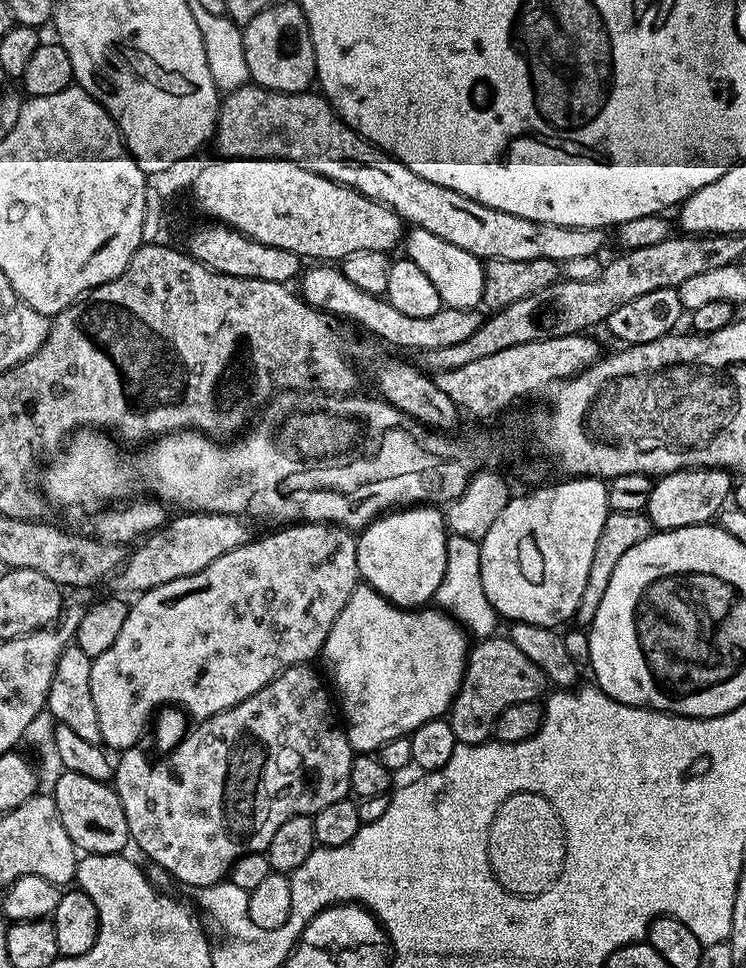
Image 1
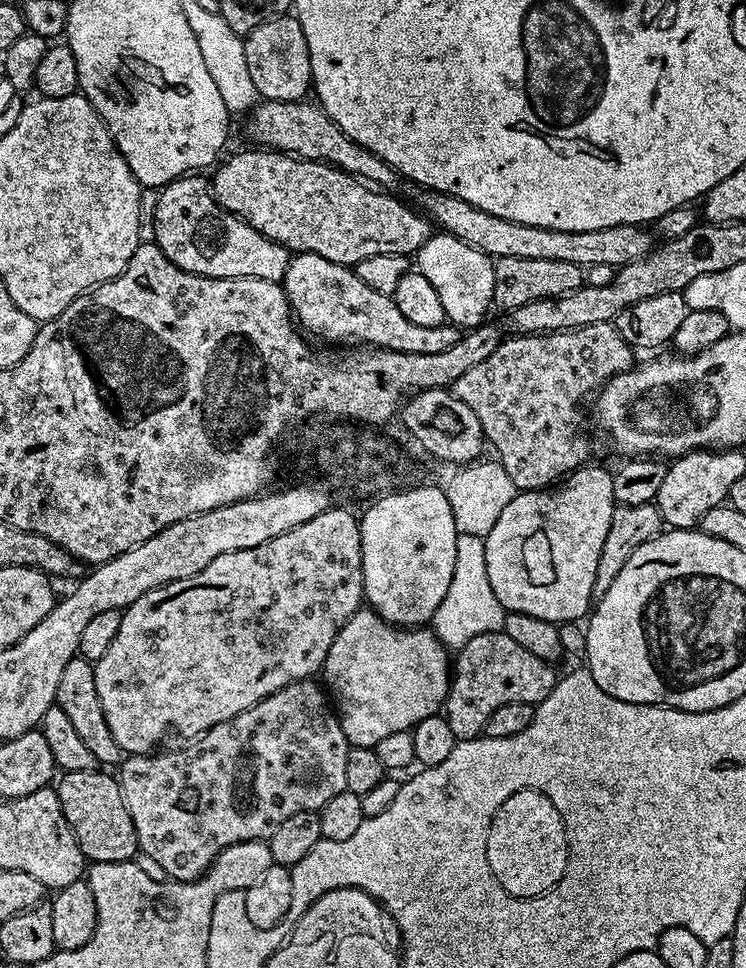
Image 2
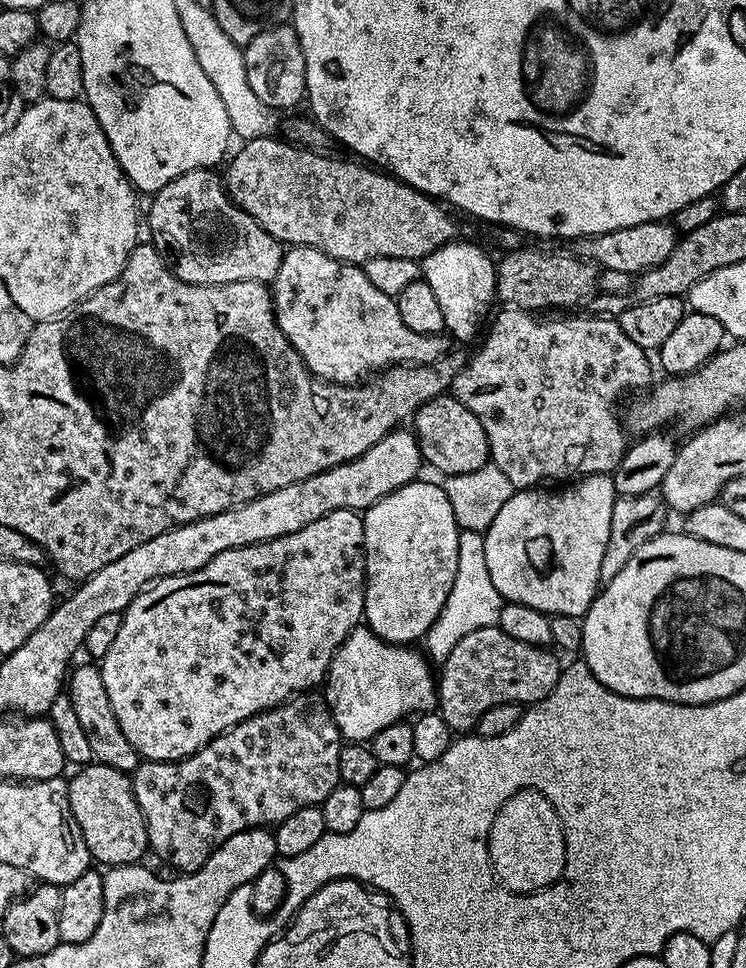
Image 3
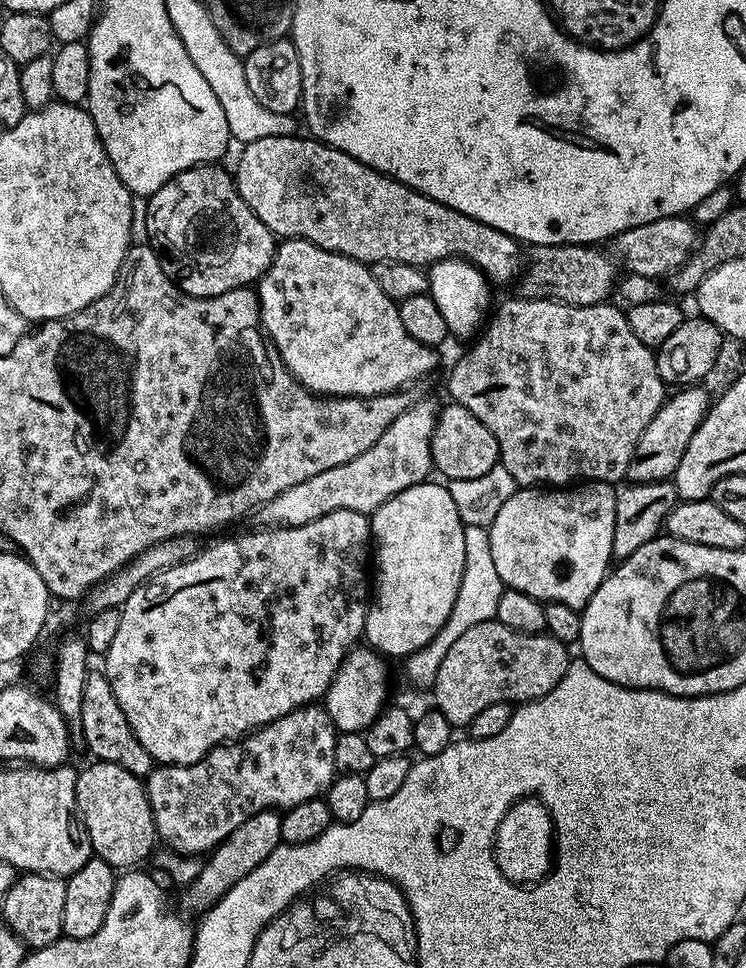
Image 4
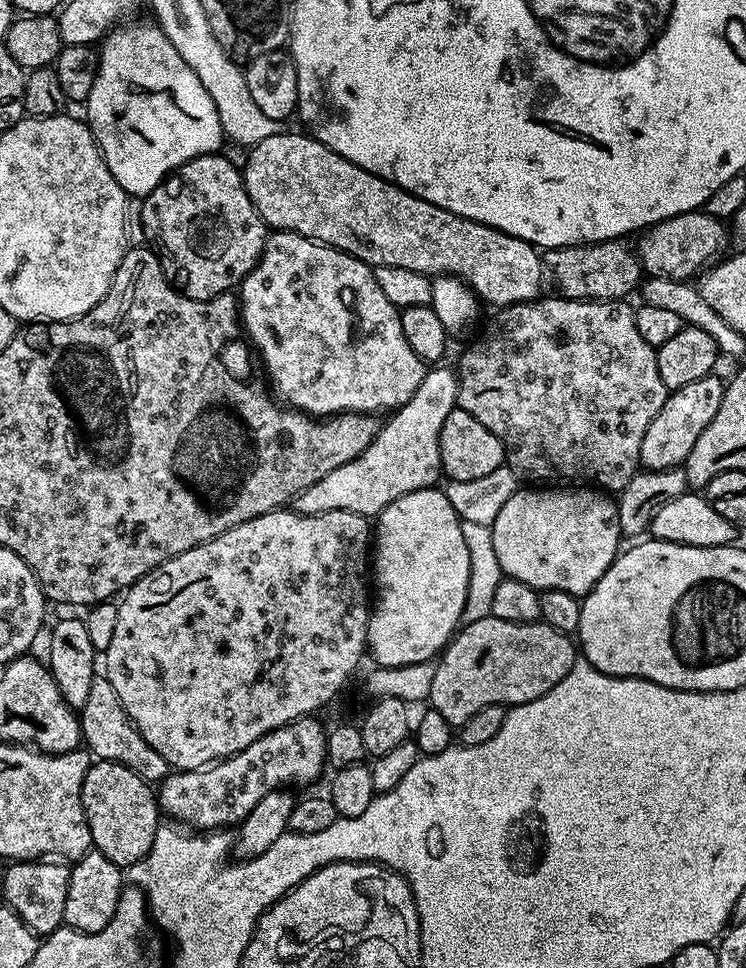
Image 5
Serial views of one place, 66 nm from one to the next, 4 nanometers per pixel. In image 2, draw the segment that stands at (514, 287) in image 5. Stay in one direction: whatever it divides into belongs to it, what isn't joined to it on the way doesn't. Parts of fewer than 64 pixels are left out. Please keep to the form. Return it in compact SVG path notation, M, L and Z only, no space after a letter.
M252 151L256 152L240 152L215 169L216 177L211 177L210 180L212 195L223 208L293 253L313 252L322 254L322 258L330 258L330 262L354 266L362 262L362 258L374 258L374 254L402 254L411 257L433 235L433 225L423 211L416 209L415 212L410 205L403 204L398 197L392 196L396 194L381 190L361 180L359 176L350 176L339 168L318 160L287 156L285 152Z

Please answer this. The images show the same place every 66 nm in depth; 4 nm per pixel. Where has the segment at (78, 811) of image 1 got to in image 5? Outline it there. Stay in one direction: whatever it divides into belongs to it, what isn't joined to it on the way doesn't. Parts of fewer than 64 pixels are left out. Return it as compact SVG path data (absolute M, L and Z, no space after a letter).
M96 760L89 767L86 778L82 782L82 806L86 814L86 822L90 826L92 848L95 851L106 854L106 858L110 858L110 862L114 862L122 870L146 858L154 842L154 834L162 823L162 809L158 803L158 796L149 781L143 780L138 774L134 774L134 770L113 760Z

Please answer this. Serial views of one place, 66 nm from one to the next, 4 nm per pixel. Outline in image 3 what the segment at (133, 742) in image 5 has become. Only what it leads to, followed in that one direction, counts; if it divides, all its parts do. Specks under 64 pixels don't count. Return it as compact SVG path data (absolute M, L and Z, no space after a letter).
M77 663L71 669L66 680L66 694L70 702L74 702L74 711L78 714L78 722L82 730L90 738L90 750L95 763L114 766L114 770L135 772L136 767L142 763L142 757L130 746L126 734L122 734L122 726L118 726L118 718L114 718L114 710L110 710L110 698L106 695L106 685L102 682L102 674L95 663Z

